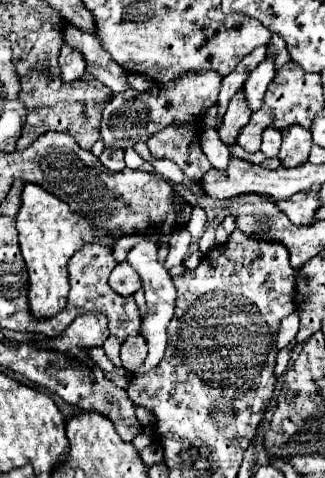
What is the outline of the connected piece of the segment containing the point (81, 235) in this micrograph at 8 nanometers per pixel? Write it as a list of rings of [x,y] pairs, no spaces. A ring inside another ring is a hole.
[[[24,183],[22,205],[16,215],[16,231],[20,235],[20,249],[30,275],[30,311],[38,317],[52,317],[66,305],[70,289],[66,277],[68,259],[86,243],[102,241],[104,235],[96,235],[92,225],[82,215],[72,213],[66,203],[60,203],[60,199],[32,183]]]

